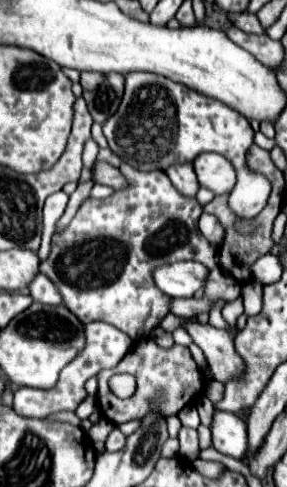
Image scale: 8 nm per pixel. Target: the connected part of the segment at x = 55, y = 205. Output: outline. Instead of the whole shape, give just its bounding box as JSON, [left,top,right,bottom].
[38,192,68,260]

